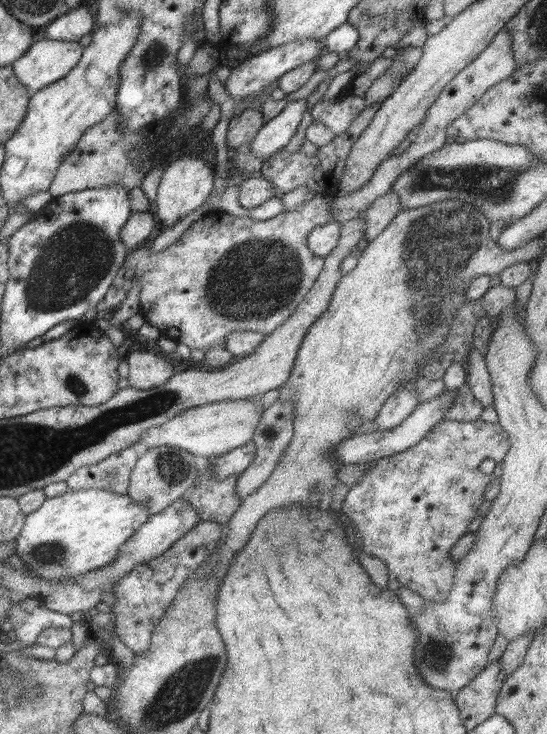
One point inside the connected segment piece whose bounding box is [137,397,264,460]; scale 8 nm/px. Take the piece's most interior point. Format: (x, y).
(210, 429)

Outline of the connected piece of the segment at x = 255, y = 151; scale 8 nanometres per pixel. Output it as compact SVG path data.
M306 99L287 102L284 108L259 129L249 143L253 156L271 156L285 147L293 137L299 120L307 108Z

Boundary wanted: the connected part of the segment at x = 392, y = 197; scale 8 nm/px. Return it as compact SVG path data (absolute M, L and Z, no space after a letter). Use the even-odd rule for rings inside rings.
M392 192L378 196L364 209L365 228L362 238L373 240L401 210L399 197Z

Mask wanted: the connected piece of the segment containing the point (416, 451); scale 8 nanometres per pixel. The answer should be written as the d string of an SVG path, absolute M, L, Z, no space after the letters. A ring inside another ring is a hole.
M441 419L411 448L378 458L355 485L350 486L340 511L358 532L360 551L385 562L389 578L401 582L420 595L423 601L443 602L454 585L456 566L450 559L451 548L464 536L467 526L476 516L487 483L499 479L508 448L508 434L499 423L487 423L481 419ZM490 458L495 461L494 469L489 475L482 474L477 467L482 460Z

